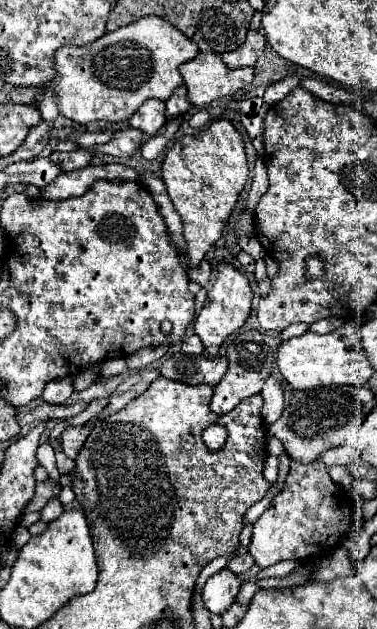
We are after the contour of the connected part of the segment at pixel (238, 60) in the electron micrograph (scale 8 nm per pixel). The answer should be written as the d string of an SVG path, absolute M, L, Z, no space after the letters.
M249 29L245 43L239 49L235 49L235 51L223 53L221 59L225 61L225 65L229 69L241 69L241 67L255 65L257 59L259 59L259 55L263 53L263 49L265 49L265 37L263 37L263 33Z

